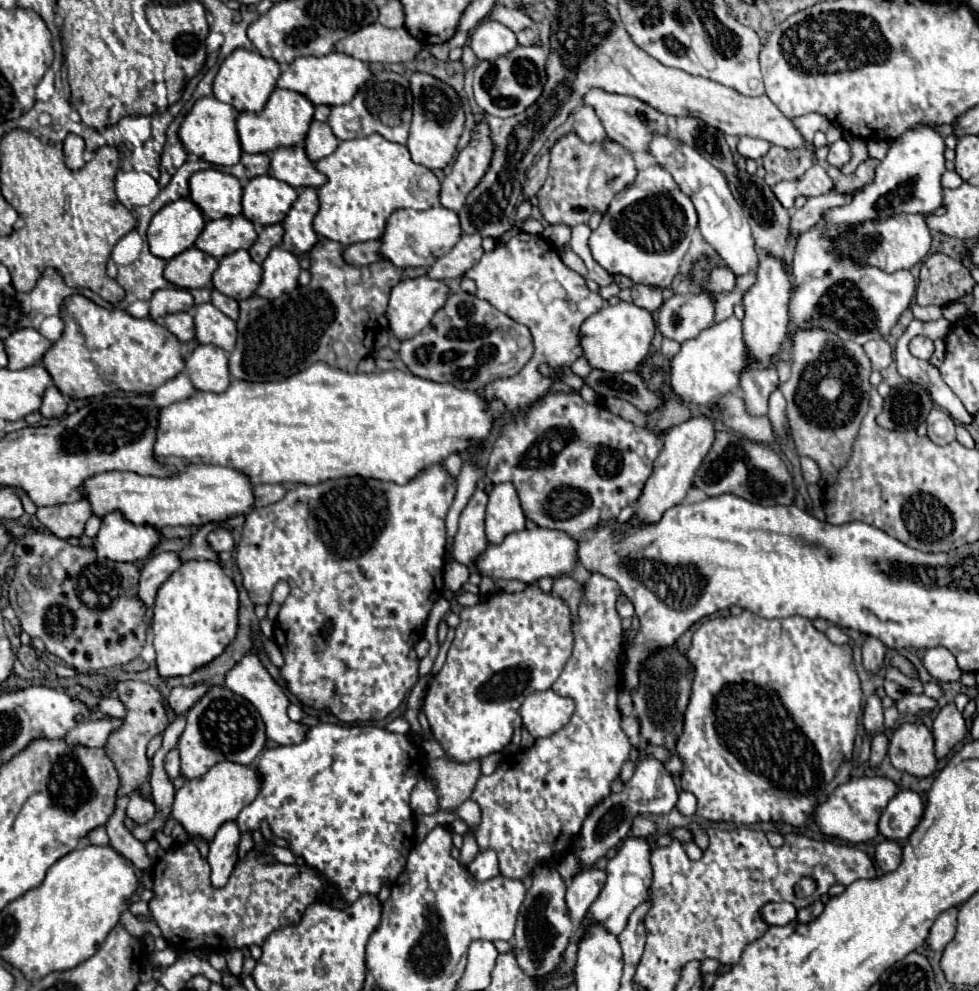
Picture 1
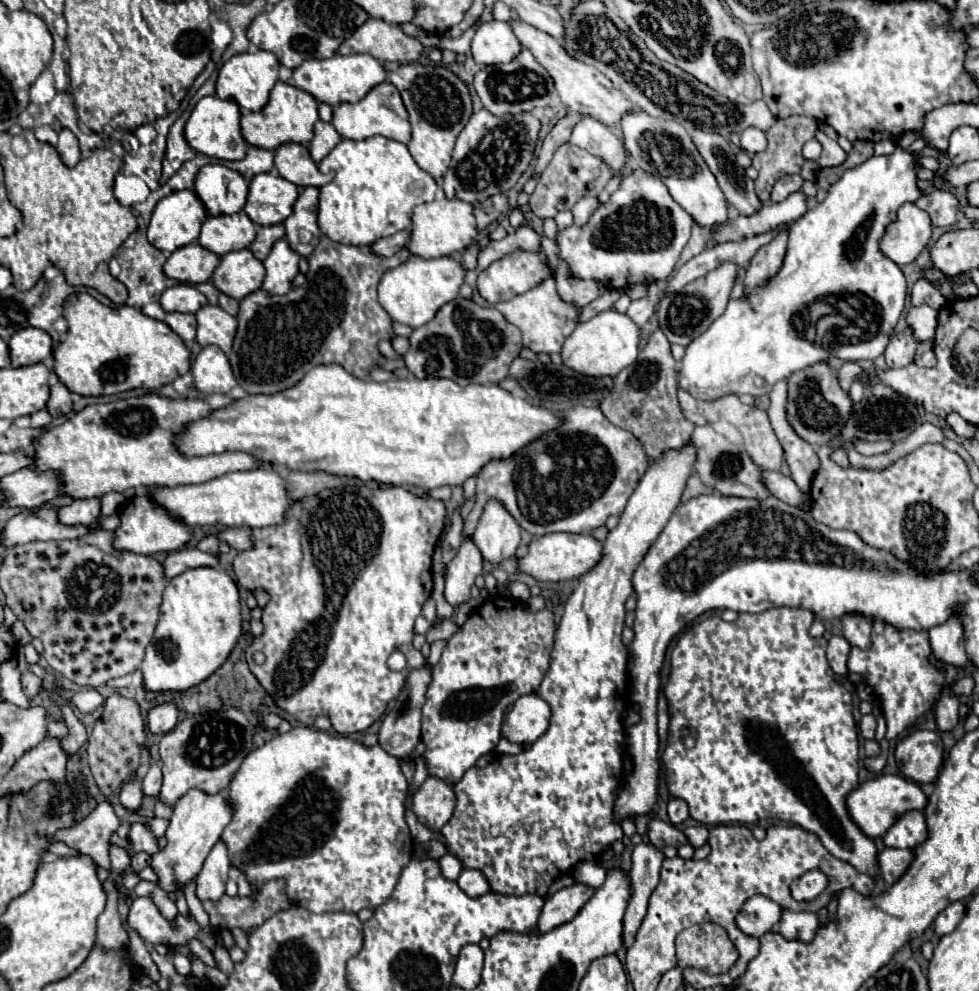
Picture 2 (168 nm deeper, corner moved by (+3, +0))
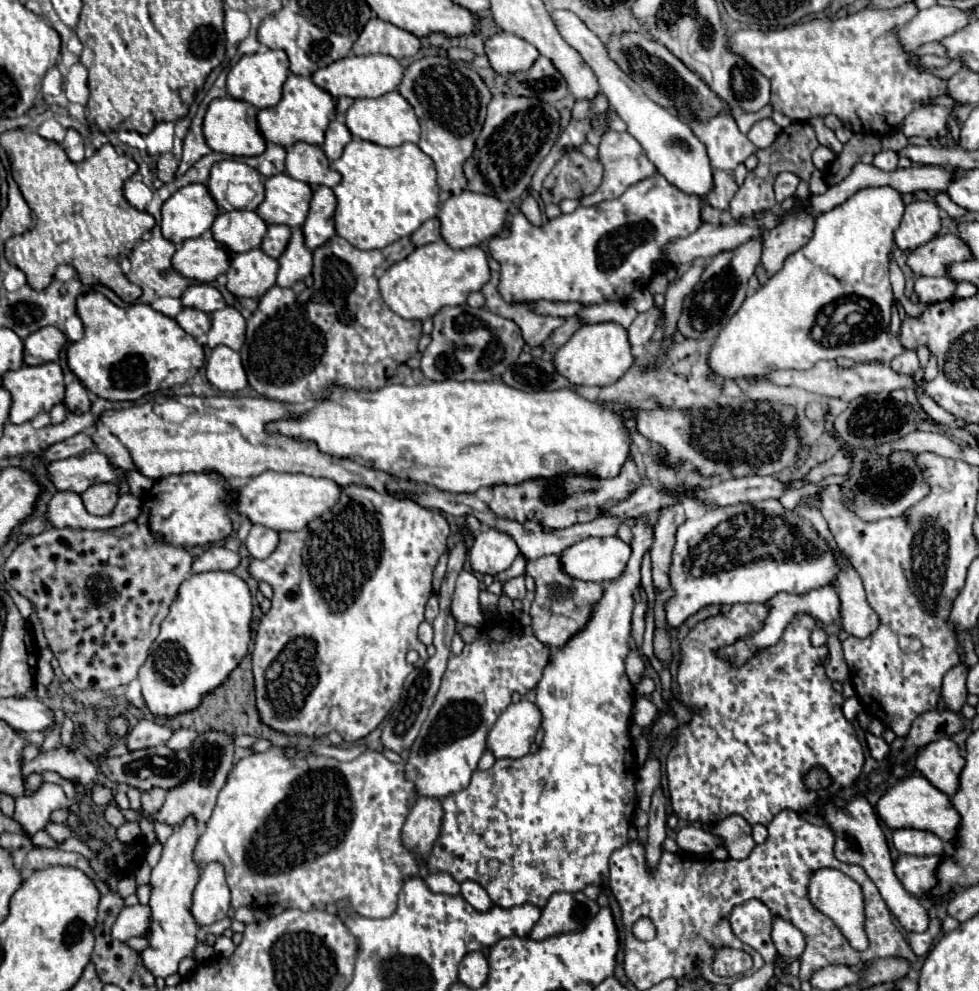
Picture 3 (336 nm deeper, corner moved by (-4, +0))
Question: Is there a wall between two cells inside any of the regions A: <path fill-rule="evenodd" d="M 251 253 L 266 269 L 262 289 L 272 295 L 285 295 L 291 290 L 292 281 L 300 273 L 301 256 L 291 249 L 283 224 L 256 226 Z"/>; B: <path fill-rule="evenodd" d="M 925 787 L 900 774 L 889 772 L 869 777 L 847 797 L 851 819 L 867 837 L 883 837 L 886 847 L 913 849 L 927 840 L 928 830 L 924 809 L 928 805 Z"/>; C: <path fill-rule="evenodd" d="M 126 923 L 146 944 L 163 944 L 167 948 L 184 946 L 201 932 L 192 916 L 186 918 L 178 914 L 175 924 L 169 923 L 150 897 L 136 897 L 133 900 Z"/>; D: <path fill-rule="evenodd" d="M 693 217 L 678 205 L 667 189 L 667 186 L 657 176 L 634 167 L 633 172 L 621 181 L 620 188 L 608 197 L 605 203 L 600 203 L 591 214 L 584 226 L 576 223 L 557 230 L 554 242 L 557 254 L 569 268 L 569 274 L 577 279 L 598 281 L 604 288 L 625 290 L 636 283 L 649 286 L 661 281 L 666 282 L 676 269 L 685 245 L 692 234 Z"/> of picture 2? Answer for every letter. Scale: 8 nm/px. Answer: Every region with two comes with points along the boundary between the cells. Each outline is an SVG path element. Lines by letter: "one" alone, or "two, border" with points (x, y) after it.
A: two, border (285, 238), (281, 238), (270, 249), (262, 262)
B: two, border (923, 812), (919, 810), (907, 811), (883, 836)
C: one
D: one

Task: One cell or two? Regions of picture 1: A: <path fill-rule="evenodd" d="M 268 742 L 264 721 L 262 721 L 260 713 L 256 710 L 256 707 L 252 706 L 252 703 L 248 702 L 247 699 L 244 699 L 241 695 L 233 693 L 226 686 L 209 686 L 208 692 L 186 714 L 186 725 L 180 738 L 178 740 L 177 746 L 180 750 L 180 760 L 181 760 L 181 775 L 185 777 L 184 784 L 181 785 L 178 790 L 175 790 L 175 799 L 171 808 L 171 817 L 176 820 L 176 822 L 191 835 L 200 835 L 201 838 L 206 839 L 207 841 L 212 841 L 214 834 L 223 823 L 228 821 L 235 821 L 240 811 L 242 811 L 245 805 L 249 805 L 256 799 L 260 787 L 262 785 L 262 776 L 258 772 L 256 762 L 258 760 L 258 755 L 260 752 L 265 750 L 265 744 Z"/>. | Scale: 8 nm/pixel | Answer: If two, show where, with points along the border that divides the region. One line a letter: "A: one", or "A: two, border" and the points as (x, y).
A: two, border (255, 764), (242, 764), (240, 762), (224, 760), (216, 762), (200, 776), (185, 780)

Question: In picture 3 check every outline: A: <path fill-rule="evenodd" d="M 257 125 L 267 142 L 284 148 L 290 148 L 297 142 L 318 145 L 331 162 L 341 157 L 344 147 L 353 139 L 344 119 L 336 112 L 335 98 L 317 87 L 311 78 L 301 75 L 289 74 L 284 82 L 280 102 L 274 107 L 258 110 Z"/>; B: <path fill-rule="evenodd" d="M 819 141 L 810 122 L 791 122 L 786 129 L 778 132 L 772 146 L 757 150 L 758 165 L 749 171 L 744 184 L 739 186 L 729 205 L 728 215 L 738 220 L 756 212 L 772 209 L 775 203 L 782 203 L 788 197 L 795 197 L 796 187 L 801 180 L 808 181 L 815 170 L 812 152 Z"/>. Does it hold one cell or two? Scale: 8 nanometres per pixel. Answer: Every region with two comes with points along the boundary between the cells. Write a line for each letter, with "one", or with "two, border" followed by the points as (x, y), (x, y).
A: two, border (338, 117), (335, 117), (325, 128), (321, 146)
B: two, border (801, 179), (793, 172), (781, 172), (775, 178), (772, 186), (776, 202)

